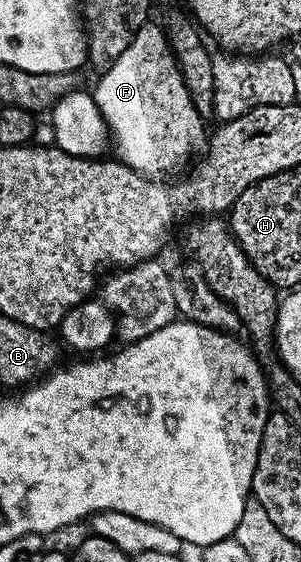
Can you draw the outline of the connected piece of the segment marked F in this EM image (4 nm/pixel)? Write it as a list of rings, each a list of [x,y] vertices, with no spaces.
[[[147,21],[140,30],[135,31],[134,40],[128,45],[128,49],[124,49],[124,53],[116,57],[111,67],[101,72],[97,78],[98,84],[92,87],[92,94],[106,123],[113,150],[114,147],[118,150],[116,155],[121,162],[127,163],[141,175],[166,177],[169,171],[176,170],[189,157],[194,143],[203,142],[203,116],[194,108],[186,82],[182,80],[182,73],[170,50],[170,43],[166,40],[165,30],[159,24],[157,27],[154,21]]]

